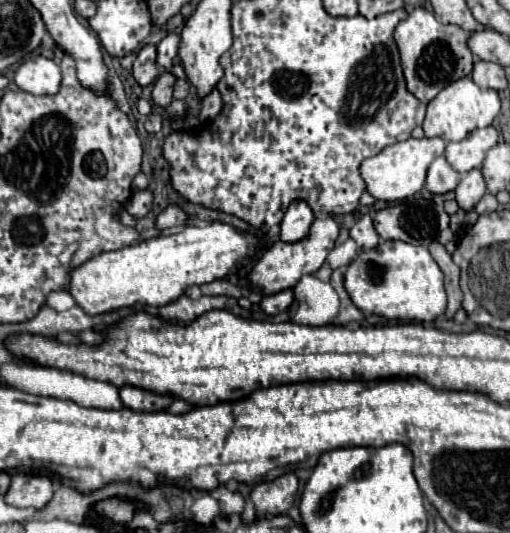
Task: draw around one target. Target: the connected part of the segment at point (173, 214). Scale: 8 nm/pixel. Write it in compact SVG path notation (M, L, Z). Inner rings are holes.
M168 205L168 207L158 215L158 219L156 219L156 229L166 231L166 229L170 229L170 227L186 225L188 221L190 221L190 217L188 217L188 213L186 213L182 207L178 207L178 205Z

